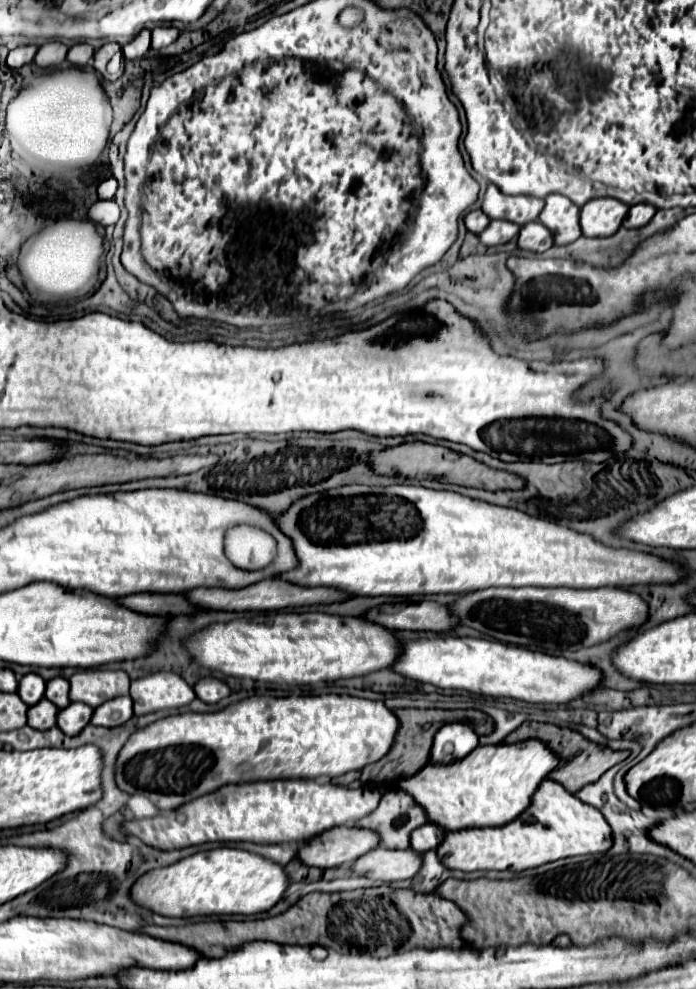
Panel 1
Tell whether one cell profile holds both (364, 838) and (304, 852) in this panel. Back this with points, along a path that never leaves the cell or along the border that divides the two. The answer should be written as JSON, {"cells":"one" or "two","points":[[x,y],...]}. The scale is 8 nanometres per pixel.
{"cells":"one","points":[[305,853]]}

